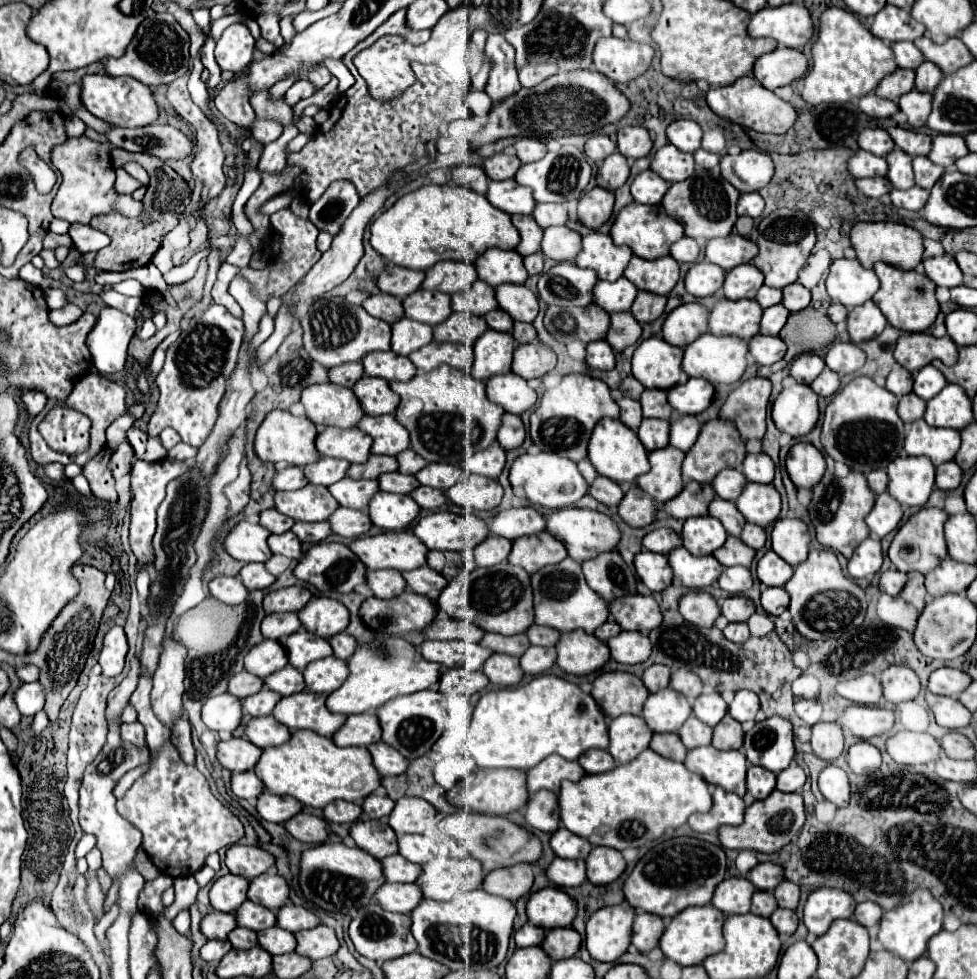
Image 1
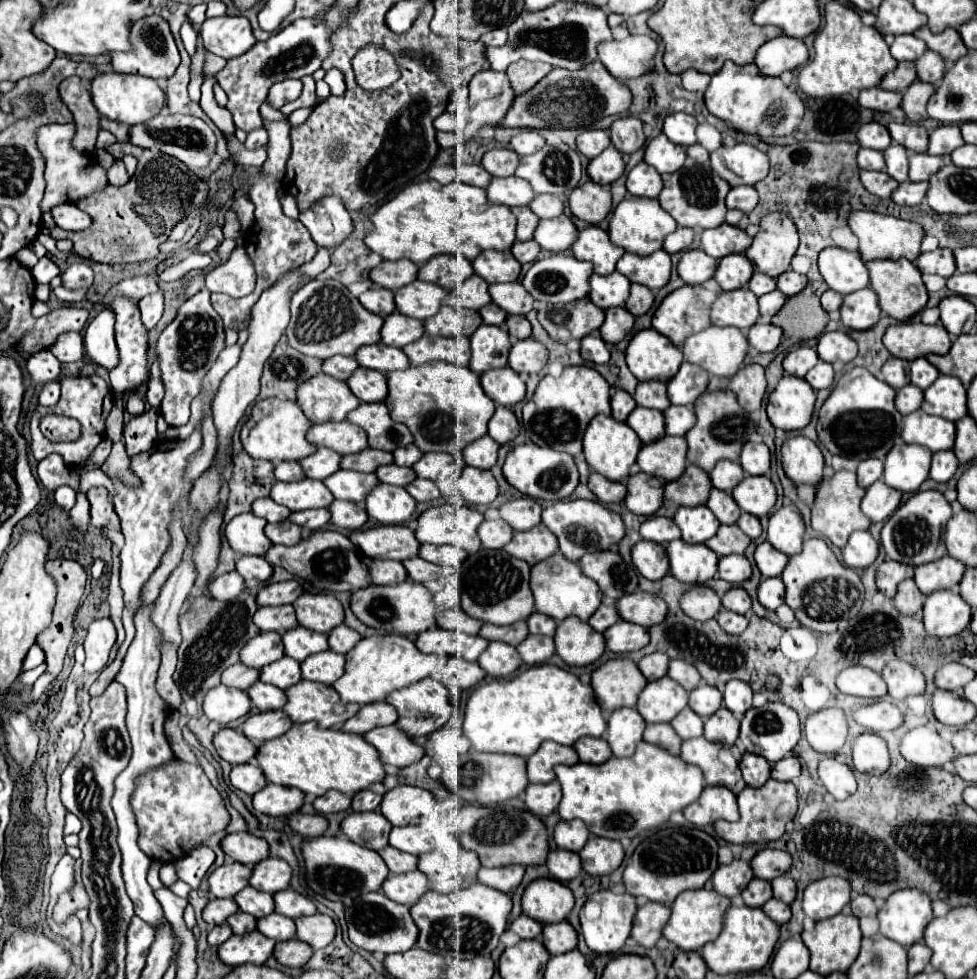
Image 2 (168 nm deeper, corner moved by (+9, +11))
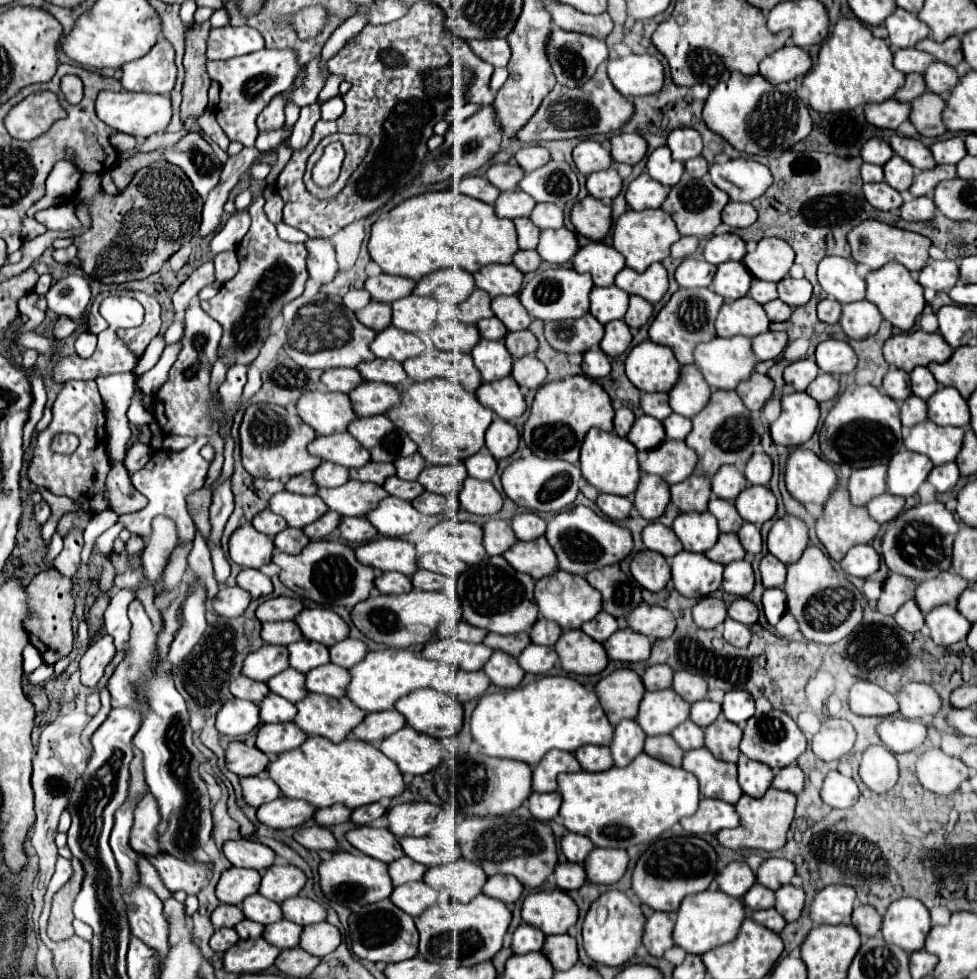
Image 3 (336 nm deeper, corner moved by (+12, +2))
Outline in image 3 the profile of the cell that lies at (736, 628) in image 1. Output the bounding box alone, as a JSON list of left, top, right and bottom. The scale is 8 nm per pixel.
[723,620,751,646]

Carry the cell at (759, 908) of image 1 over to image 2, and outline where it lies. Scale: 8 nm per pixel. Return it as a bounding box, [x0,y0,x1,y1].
[742,879,772,907]

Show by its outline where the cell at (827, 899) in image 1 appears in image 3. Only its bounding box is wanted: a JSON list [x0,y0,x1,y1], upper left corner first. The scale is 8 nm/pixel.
[809,886,855,924]

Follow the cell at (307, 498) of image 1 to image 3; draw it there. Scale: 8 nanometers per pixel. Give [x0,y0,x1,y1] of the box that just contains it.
[269,490,329,528]

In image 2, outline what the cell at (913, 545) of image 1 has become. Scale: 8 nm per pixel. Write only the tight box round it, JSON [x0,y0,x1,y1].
[882,491,952,567]

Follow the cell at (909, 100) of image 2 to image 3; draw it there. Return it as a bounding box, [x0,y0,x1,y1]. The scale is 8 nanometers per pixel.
[909,92,945,136]

